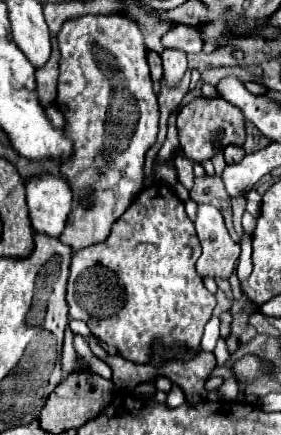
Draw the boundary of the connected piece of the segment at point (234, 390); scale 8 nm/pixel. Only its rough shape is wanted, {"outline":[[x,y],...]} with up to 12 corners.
{"outline":[[225,379],[219,397],[235,401],[239,387],[235,379]]}

